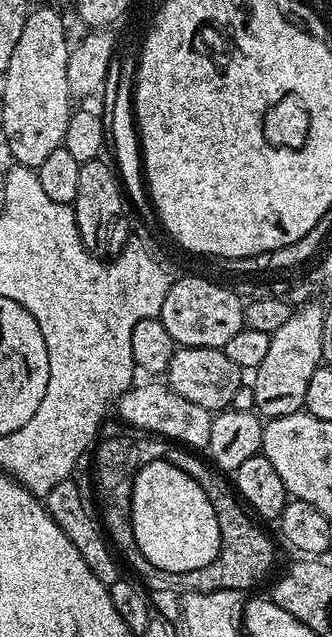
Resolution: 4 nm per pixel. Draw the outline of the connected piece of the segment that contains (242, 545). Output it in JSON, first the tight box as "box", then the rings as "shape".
{"box":[145,496,274,593],"shape":[[[239,496],[230,499],[230,507],[218,507],[216,515],[222,515],[220,526],[220,553],[204,569],[194,571],[194,579],[150,579],[145,586],[151,592],[176,591],[185,593],[216,593],[228,591],[231,593],[243,593],[249,587],[254,587],[274,567],[274,547],[270,539],[257,527],[259,524],[248,514],[247,508],[238,508],[243,504]]]}

